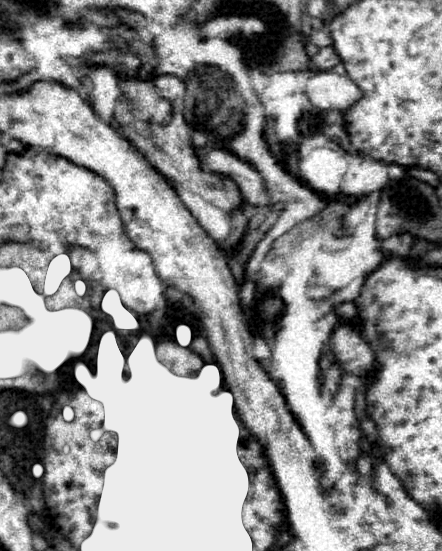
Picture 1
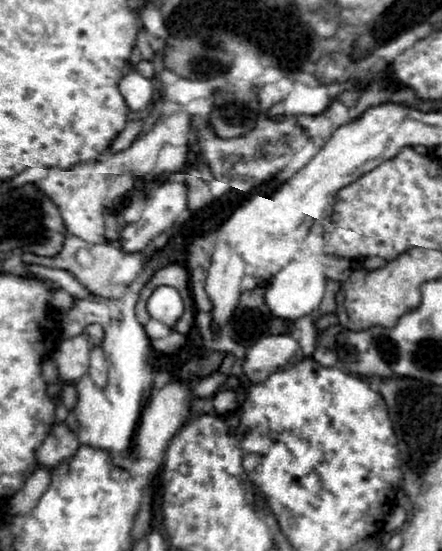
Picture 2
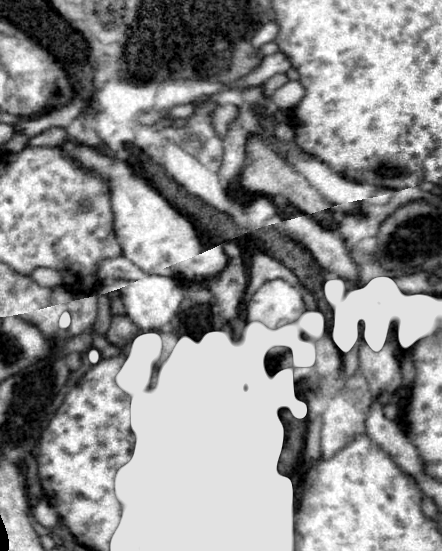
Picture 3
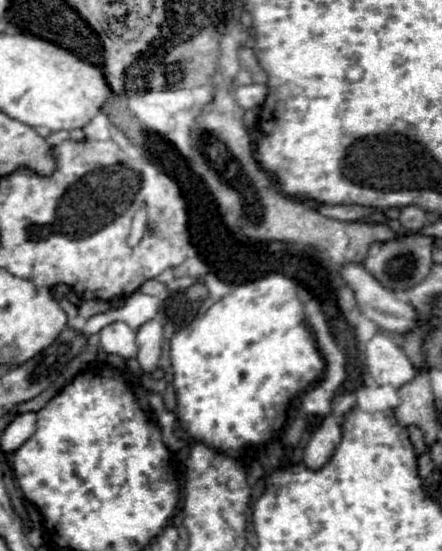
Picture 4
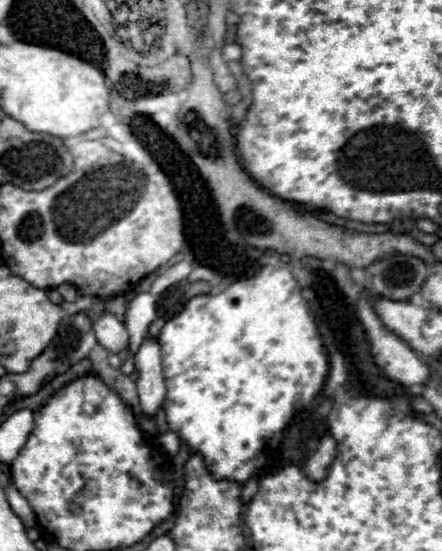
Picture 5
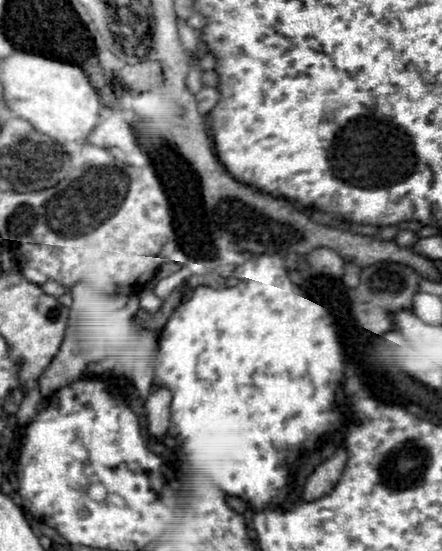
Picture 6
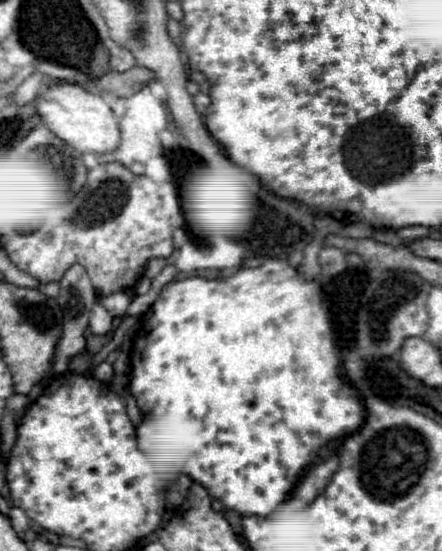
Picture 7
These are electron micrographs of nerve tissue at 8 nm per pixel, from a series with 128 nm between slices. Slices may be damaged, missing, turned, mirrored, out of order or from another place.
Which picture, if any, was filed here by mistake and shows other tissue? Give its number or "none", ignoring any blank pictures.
none

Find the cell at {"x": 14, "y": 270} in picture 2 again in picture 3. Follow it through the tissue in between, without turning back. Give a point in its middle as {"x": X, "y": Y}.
{"x": 417, "y": 283}

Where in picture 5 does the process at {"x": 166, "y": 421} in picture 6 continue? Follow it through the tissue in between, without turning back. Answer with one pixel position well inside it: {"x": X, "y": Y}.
{"x": 152, "y": 390}

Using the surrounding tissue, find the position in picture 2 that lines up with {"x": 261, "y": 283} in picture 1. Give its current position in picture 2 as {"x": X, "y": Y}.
{"x": 172, "y": 281}

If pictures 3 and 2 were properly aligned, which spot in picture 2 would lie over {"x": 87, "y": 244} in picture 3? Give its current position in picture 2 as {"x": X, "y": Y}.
{"x": 335, "y": 239}

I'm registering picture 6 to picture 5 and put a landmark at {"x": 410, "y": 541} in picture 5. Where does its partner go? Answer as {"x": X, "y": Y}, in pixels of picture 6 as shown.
{"x": 420, "y": 544}

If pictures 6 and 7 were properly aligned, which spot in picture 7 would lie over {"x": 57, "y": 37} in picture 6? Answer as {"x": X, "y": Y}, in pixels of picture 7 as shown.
{"x": 67, "y": 40}

